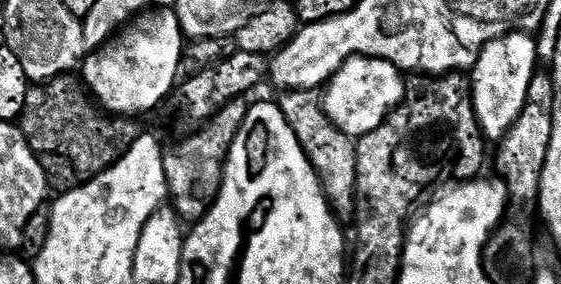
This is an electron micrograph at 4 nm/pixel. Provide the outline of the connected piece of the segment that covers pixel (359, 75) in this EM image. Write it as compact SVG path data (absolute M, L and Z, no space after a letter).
M353 56L340 66L340 70L334 75L324 88L324 107L330 113L330 119L342 129L344 134L361 138L367 136L372 130L385 122L387 116L398 107L406 98L407 81L404 79L403 69L397 68L391 60L381 60L371 56Z

